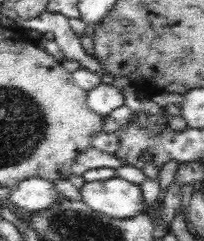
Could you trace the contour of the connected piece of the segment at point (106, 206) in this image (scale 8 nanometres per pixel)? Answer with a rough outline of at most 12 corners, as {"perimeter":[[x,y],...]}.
{"perimeter":[[116,176],[84,182],[80,202],[128,219],[143,213],[139,186]]}

